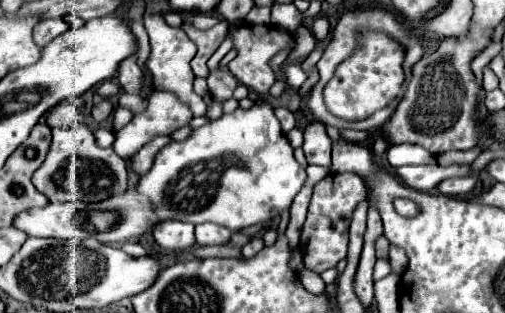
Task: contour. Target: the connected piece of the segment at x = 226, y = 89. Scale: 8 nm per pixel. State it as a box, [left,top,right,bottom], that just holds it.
[206,21,242,119]

